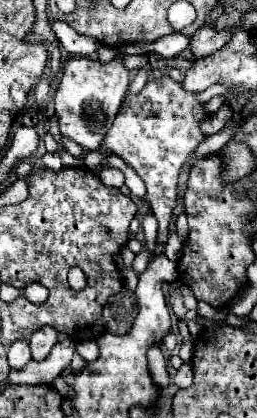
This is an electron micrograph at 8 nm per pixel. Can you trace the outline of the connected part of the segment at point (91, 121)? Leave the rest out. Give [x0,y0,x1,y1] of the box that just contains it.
[53,55,129,151]

